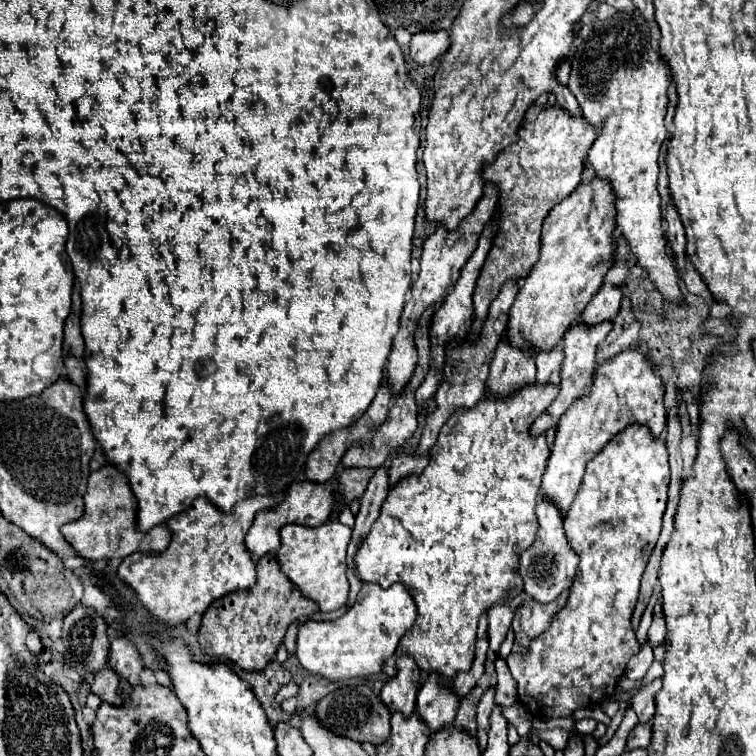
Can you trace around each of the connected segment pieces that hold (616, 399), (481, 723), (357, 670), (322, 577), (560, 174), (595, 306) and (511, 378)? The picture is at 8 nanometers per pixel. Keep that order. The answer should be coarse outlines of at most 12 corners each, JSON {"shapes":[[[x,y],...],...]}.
{"shapes":[[[642,350],[596,366],[562,414],[542,496],[564,514],[586,464],[634,422],[666,428]],[[494,688],[478,704],[478,744],[484,750],[488,718],[494,706]],[[362,584],[340,618],[302,622],[300,664],[380,674],[416,620],[408,588]],[[338,520],[280,530],[282,572],[322,612],[348,602]],[[560,106],[484,168],[500,230],[474,292],[474,338],[508,278],[540,258],[548,212],[600,128]],[[606,282],[584,310],[588,324],[614,320],[622,286]],[[502,338],[486,392],[508,396],[536,382],[534,352]]]}

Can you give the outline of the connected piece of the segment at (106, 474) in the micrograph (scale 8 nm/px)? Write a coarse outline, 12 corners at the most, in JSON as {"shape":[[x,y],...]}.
{"shape":[[128,476],[88,478],[84,516],[62,528],[88,562],[164,552],[172,532],[140,532]]}

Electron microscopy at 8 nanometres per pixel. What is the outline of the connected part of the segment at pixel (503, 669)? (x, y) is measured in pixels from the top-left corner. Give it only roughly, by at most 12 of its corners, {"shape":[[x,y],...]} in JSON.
{"shape":[[496,658],[496,704],[516,702],[516,680],[506,660]]}

